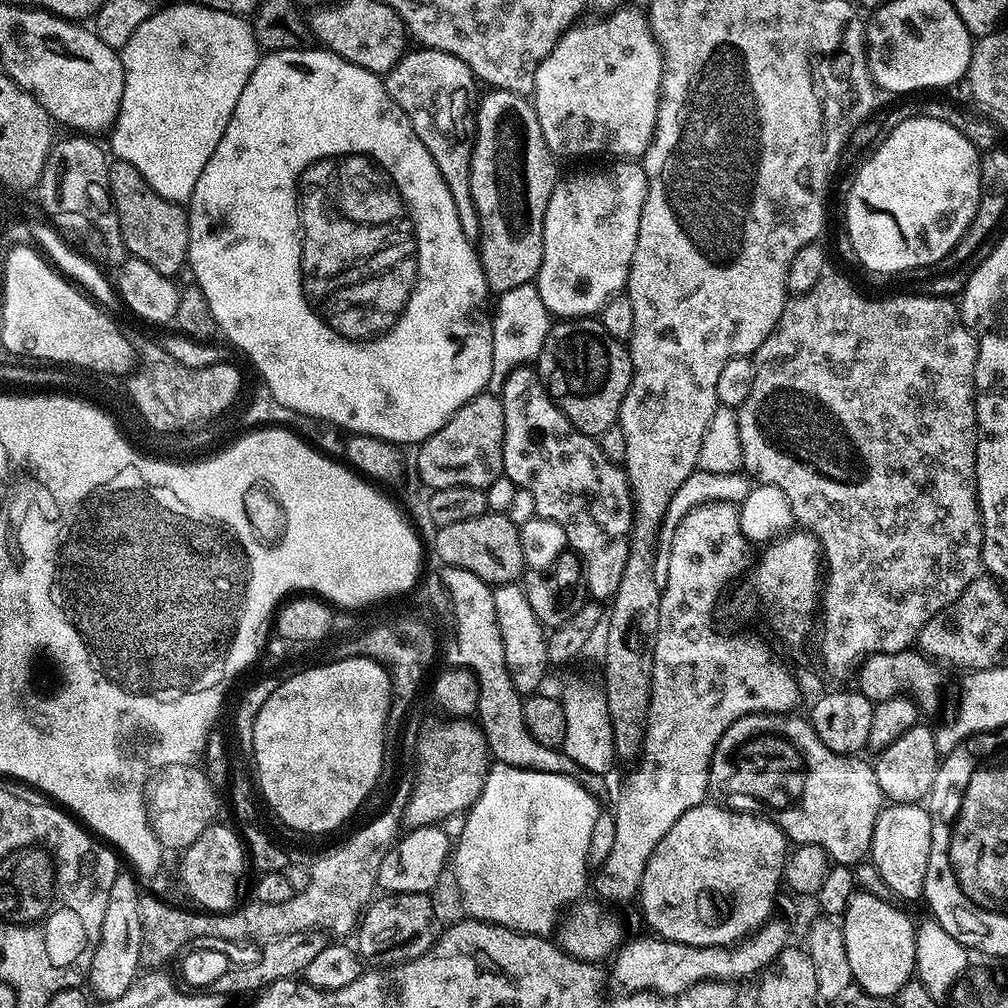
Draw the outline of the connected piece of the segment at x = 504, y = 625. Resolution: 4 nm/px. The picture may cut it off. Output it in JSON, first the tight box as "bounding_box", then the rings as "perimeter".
{"bounding_box":[493,583,550,694],"perimeter":[[[519,583],[502,584],[493,591],[494,610],[498,630],[502,634],[502,646],[506,654],[506,666],[514,686],[521,694],[536,694],[541,691],[540,683],[550,670],[547,656],[548,637],[545,625],[530,610],[530,602],[526,598],[523,587]]]}

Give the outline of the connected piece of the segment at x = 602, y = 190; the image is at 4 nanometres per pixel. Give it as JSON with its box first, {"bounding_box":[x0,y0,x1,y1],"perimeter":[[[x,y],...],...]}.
{"bounding_box":[534,158,647,317],"perimeter":[[[632,158],[612,162],[609,168],[600,168],[597,172],[576,172],[565,180],[564,177],[557,179],[546,206],[542,266],[534,281],[538,294],[542,294],[542,302],[553,317],[591,317],[599,313],[611,296],[625,291],[647,193],[644,165]]]}

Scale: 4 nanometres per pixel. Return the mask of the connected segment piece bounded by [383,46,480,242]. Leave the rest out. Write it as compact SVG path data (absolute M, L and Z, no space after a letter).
M420 46L417 49L417 52L412 52L413 50L405 51L401 60L383 77L384 85L390 94L390 98L394 98L394 102L398 102L398 106L404 111L406 118L410 118L410 126L414 126L414 134L418 134L418 138L422 138L422 146L426 146L426 150L430 150L430 154L434 158L434 166L438 166L438 174L442 174L442 182L446 182L446 190L450 190L450 198L454 198L454 210L458 210L458 223L462 225L462 234L466 234L468 240L476 242L480 238L480 219L478 218L478 210L474 206L474 198L472 197L470 170L472 169L472 147L476 145L476 110L478 107L478 91L476 92L476 87L478 87L478 81L472 75L470 66L466 66L466 62L462 62L462 58L437 48Z

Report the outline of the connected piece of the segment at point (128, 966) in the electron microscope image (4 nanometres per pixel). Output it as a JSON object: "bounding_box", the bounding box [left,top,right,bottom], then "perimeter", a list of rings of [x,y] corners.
{"bounding_box":[87,874,142,1001],"perimeter":[[[118,874],[114,886],[110,886],[110,902],[106,902],[106,918],[102,922],[102,934],[94,950],[92,965],[88,971],[87,987],[94,993],[97,1001],[117,1000],[138,979],[140,967],[140,947],[142,946],[142,922],[138,922],[138,902],[142,895],[137,877]]]}

